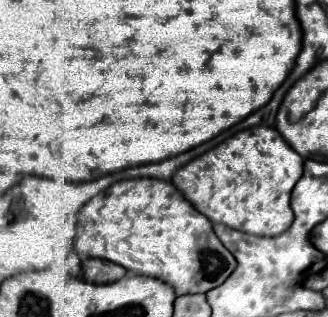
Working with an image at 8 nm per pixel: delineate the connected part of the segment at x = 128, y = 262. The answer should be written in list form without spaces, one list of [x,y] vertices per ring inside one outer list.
[[[150,177],[124,179],[88,201],[78,213],[78,233],[74,245],[84,257],[100,257],[114,261],[136,275],[156,277],[172,285],[178,295],[206,293],[224,283],[236,267],[236,259],[216,237],[212,223],[200,215],[200,211],[196,211],[196,207],[192,207],[192,203],[188,203],[170,181]]]

